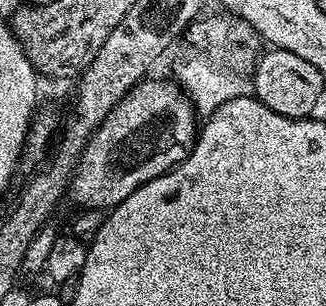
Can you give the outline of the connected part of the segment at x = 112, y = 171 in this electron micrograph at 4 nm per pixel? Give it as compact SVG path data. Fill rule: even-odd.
M148 77L125 93L123 100L101 121L93 137L79 154L79 163L71 174L69 199L79 209L110 209L116 207L125 197L132 195L141 185L161 177L173 170L178 163L185 161L191 153L197 138L197 112L189 96L183 92L178 82Z

